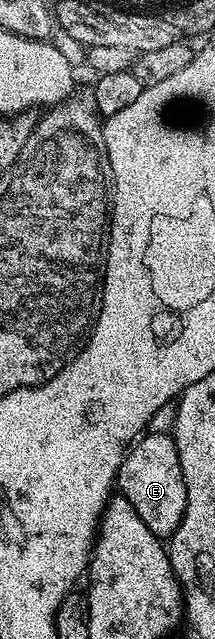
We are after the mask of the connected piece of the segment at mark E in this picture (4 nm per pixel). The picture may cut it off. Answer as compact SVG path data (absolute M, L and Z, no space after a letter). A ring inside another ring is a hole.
M154 432L135 440L125 454L120 472L116 474L116 487L119 494L134 505L138 517L142 517L142 525L146 525L150 533L157 535L161 541L171 537L186 509L184 478L180 472L178 449L171 434Z

